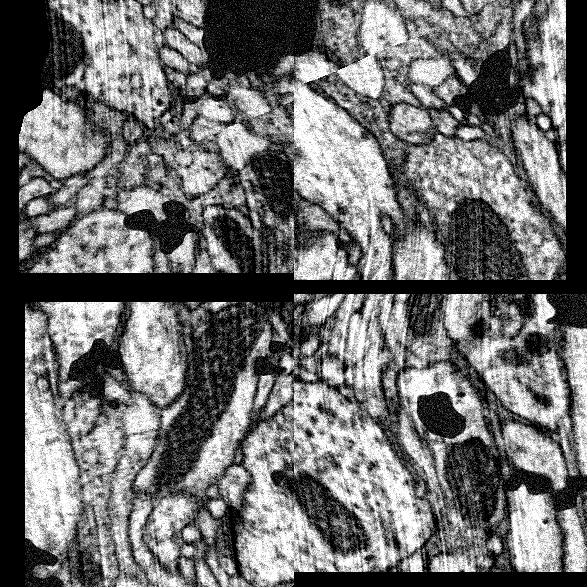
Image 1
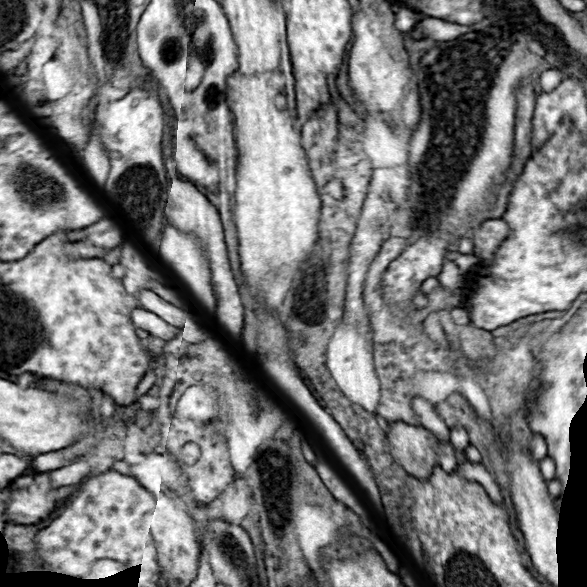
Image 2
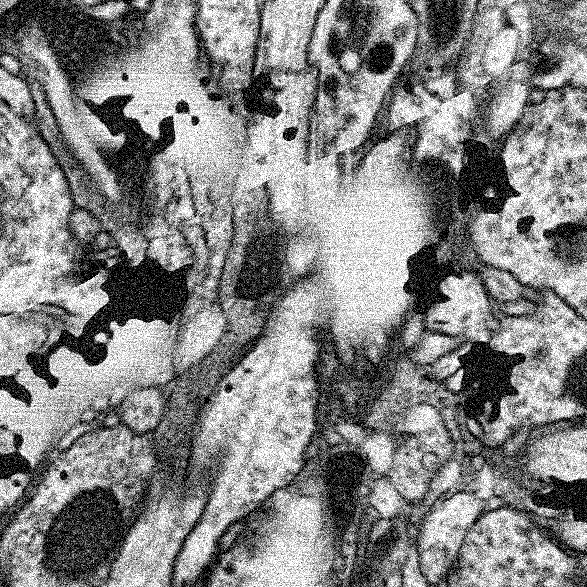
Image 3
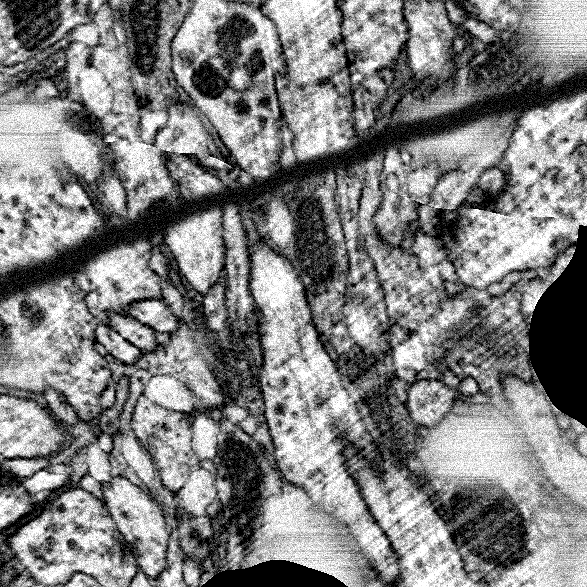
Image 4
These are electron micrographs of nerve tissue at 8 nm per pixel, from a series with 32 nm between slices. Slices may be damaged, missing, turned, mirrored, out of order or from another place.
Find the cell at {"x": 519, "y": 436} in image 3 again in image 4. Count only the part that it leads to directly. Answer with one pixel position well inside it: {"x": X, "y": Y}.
{"x": 60, "y": 408}

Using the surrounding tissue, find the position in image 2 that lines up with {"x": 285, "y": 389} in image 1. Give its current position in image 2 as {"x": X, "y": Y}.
{"x": 551, "y": 111}

